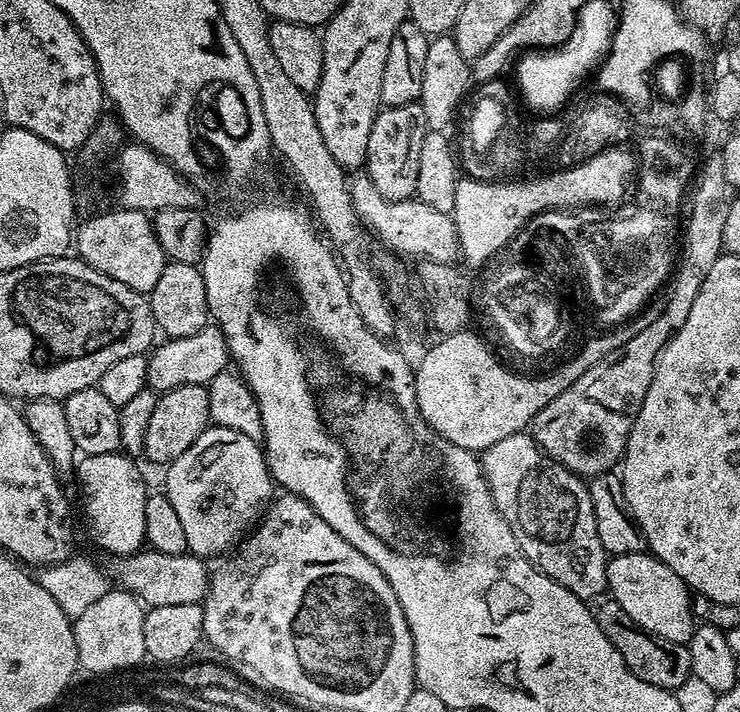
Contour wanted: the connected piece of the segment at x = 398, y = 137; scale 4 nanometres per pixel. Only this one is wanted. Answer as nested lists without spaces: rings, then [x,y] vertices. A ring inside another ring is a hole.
[[[419,102],[402,106],[384,106],[370,126],[370,146],[366,146],[366,175],[383,198],[410,200],[416,196],[418,161],[422,155],[422,138],[428,133],[426,114]]]

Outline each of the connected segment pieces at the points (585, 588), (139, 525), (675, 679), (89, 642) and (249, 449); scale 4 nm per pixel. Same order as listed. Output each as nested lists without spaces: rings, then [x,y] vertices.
[[[515,432],[510,434],[510,438],[494,442],[492,446],[484,449],[479,462],[480,471],[488,483],[490,498],[498,514],[502,514],[506,526],[514,534],[514,542],[518,542],[521,554],[539,572],[570,590],[570,594],[580,600],[592,602],[595,596],[603,597],[608,587],[608,565],[602,542],[598,542],[598,526],[594,526],[594,506],[590,506],[587,483],[570,470],[566,470],[566,466],[551,460],[531,435],[524,432]]]
[[[111,452],[110,454],[94,454],[93,456],[81,455],[74,469],[74,480],[80,483],[80,500],[84,503],[84,524],[88,527],[88,536],[104,551],[109,552],[109,557],[115,558],[118,556],[133,556],[135,552],[141,551],[145,547],[146,541],[146,498],[150,495],[150,488],[144,485],[144,476],[140,473],[140,468],[135,459],[131,456],[126,456],[120,452]]]
[[[608,598],[604,602],[605,604],[601,608],[595,609],[596,621],[598,626],[602,626],[602,634],[606,634],[606,638],[610,638],[610,646],[614,646],[614,650],[618,650],[618,654],[622,654],[622,662],[626,662],[628,669],[638,678],[642,678],[642,682],[650,682],[650,686],[669,690],[680,688],[682,682],[686,682],[692,675],[688,645],[673,644],[669,651],[656,637],[651,636],[649,632],[643,632],[634,622],[634,618],[630,618],[630,614],[626,614],[626,610],[622,610],[622,606],[618,606],[616,600]]]
[[[121,588],[109,589],[82,615],[75,619],[76,656],[84,671],[103,676],[139,667],[146,659],[146,638],[143,637],[142,622],[145,609],[132,593]]]
[[[209,426],[200,435],[198,442],[186,450],[186,454],[167,465],[165,472],[168,473],[164,476],[162,491],[170,498],[170,503],[182,522],[188,552],[201,558],[220,558],[229,550],[235,549],[260,523],[274,499],[274,481],[263,447],[258,443],[257,437],[247,436],[234,429]]]

